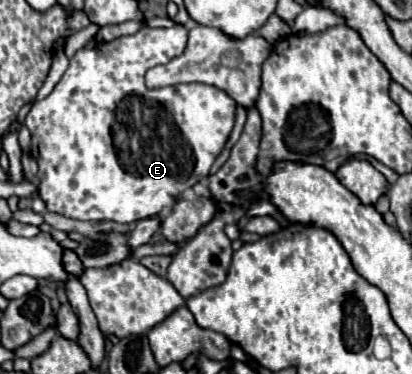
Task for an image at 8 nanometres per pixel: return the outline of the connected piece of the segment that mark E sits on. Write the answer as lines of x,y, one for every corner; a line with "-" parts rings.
173,26
173,28
141,28
137,34
115,38
111,42
101,42
101,44
95,44
93,48
81,48
69,60
69,68
63,74
63,78
59,80
59,84
55,86
55,90
47,98
43,98
31,106
23,124
29,128
29,132
33,134
33,140
37,142
33,152
35,152
35,160
39,164
39,180
41,180
39,192
41,192
41,198
45,200
49,212
57,212
57,214
77,218
77,220
113,220
113,222
121,222
121,224
131,224
141,218
169,212
185,188
191,188
193,184
207,178
207,174
209,174
215,158
221,154
221,150
229,138
229,132
233,128
233,122
235,122
237,104
233,102
233,98
215,86
207,86
207,84
199,84
199,82
165,86
165,88
157,88
157,90
149,90
145,86
145,72
153,66
165,64
165,62
173,60
175,56
183,54
185,42
187,42
187,28

